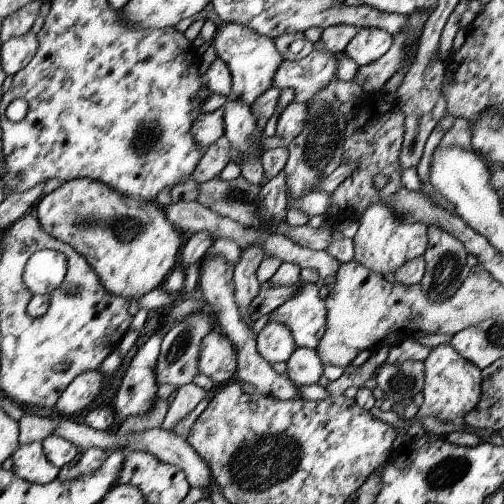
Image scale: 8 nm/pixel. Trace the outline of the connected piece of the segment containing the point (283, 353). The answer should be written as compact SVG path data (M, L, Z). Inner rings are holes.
M268 321L256 336L256 348L264 360L270 364L280 364L288 362L297 346L286 324Z

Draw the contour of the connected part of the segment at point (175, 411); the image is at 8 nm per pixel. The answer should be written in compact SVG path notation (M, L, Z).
M189 382L175 389L162 427L171 431L184 416L188 416L201 400L206 397L206 390L202 390L197 384Z

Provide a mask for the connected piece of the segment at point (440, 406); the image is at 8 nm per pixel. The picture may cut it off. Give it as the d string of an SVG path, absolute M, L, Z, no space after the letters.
M450 343L439 344L423 360L425 368L425 384L422 389L424 401L420 406L417 416L420 418L436 417L444 423L459 423L464 421L464 416L476 408L480 402L480 391L484 373L472 362L460 356L456 348Z

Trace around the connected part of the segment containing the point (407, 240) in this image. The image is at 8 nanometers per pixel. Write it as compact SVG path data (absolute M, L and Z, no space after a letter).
M378 202L366 208L358 221L358 231L353 238L354 259L368 270L384 276L388 272L396 274L404 264L420 258L428 248L428 227L426 224L400 220L386 204Z

